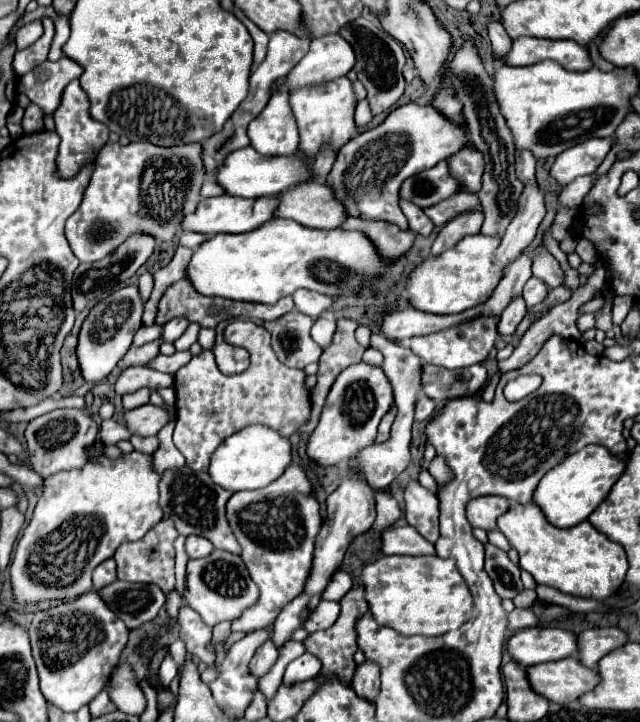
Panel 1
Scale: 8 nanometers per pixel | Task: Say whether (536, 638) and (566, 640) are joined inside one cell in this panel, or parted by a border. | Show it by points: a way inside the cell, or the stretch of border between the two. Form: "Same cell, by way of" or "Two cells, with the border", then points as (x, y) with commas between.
Same cell, by way of (551, 633)

